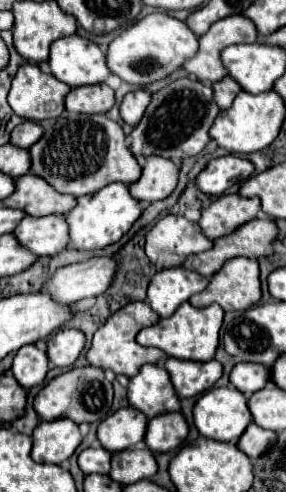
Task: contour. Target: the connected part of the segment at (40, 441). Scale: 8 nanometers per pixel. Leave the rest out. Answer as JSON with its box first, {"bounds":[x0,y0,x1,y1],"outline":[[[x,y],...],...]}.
{"bounds":[31,419,81,465],"outline":[[[71,419],[43,421],[33,431],[31,457],[37,463],[65,465],[81,441],[79,427]]]}

